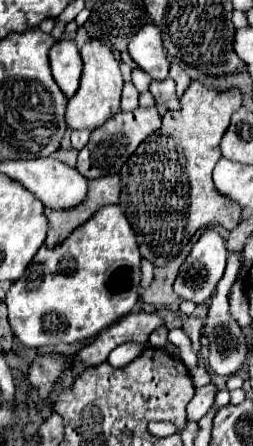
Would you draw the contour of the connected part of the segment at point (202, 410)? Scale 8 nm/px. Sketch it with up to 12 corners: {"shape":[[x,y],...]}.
{"shape":[[217,386],[197,388],[187,418],[197,422],[213,406]]}

